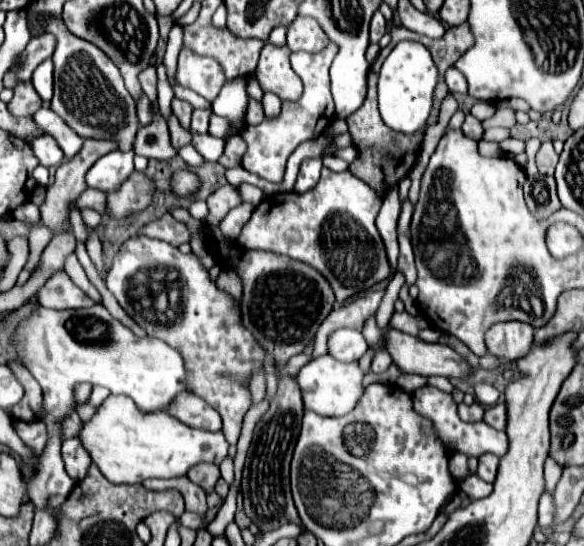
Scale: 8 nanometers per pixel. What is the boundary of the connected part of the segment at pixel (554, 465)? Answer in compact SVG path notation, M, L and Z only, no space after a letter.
M546 458L546 466L544 466L544 476L546 476L546 490L554 490L560 476L562 476L562 466L558 466L558 462L554 458Z

